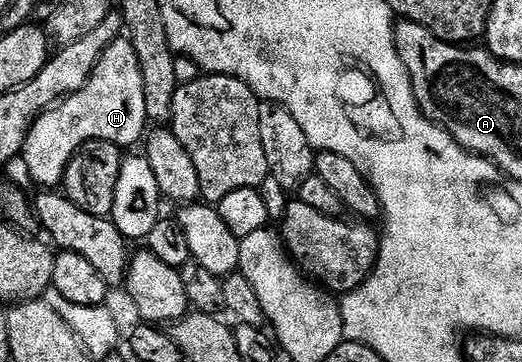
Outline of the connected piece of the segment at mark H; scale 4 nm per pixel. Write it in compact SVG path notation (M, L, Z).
M120 37L113 41L113 45L109 45L109 49L105 49L101 61L97 61L97 69L93 69L89 81L80 91L68 95L35 120L21 152L21 163L27 166L28 177L39 186L39 189L55 189L62 184L69 161L75 156L77 149L81 149L81 145L96 139L116 143L119 148L128 149L127 147L133 146L138 139L140 142L144 138L148 127L141 65L137 65L137 53L133 53L131 42L126 37Z

